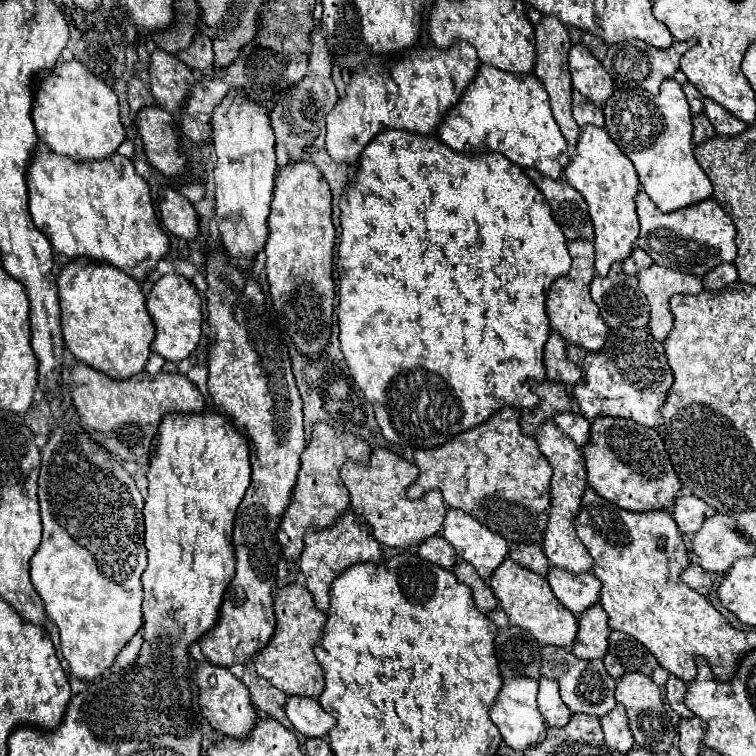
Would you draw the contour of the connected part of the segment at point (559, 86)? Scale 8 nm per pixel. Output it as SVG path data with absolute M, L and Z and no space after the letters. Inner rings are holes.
M543 16L537 24L535 24L535 50L537 50L537 58L535 58L535 66L533 66L533 74L543 82L547 94L549 94L549 102L551 102L551 110L553 110L553 118L559 124L567 144L569 144L569 154L573 156L575 152L575 144L579 140L581 128L575 124L573 116L571 116L571 76L569 76L569 66L567 66L567 52L571 48L571 40L569 40L569 32L565 28L565 24L557 18L557 16Z

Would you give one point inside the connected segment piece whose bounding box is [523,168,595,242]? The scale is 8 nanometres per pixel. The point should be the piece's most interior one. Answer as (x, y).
(569, 209)

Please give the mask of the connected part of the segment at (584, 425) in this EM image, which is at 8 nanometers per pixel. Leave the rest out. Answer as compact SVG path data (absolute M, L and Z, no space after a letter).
M561 412L557 416L553 416L555 424L571 438L575 440L577 446L583 446L587 442L589 436L589 422L581 416L581 414L573 414L573 412Z

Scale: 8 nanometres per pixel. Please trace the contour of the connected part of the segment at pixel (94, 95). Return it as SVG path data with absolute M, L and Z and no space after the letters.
M79 60L55 64L49 72L37 74L31 118L37 136L53 152L73 160L107 158L125 140L115 92Z

